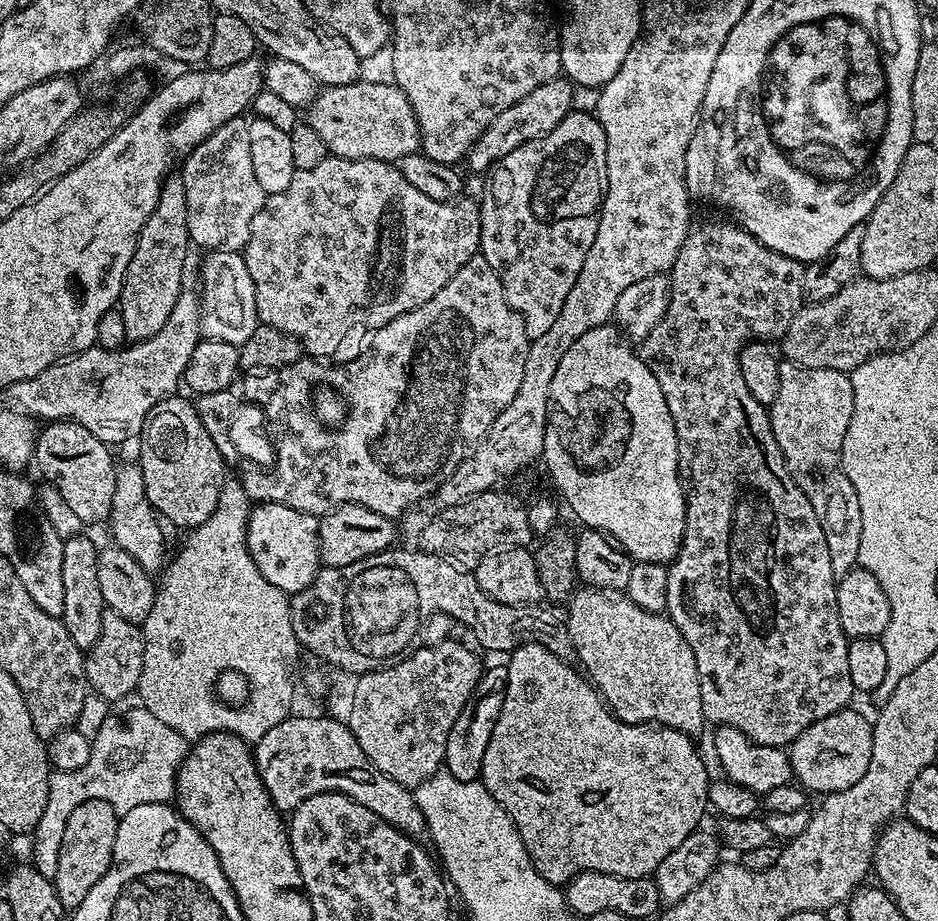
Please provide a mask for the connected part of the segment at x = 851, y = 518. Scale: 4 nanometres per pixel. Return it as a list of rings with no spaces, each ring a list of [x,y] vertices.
[[[781,363],[778,398],[774,398],[770,406],[774,438],[782,450],[788,473],[794,478],[798,490],[806,494],[810,506],[814,506],[814,514],[818,514],[822,534],[826,534],[826,546],[830,546],[830,570],[834,570],[837,578],[850,574],[850,570],[859,565],[858,546],[862,546],[862,506],[858,506],[858,494],[854,494],[854,486],[850,486],[850,478],[846,478],[842,466],[842,442],[846,430],[850,430],[853,414],[854,386],[849,373]]]

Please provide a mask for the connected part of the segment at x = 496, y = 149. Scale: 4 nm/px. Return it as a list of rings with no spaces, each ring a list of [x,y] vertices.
[[[567,78],[542,82],[542,86],[530,90],[526,98],[518,98],[514,106],[502,110],[502,114],[498,114],[498,118],[494,118],[494,122],[490,122],[486,130],[482,130],[478,142],[470,146],[466,157],[469,170],[480,172],[479,174],[487,173],[488,169],[493,168],[499,160],[506,158],[510,150],[518,150],[518,146],[534,138],[542,138],[542,134],[550,134],[550,130],[554,130],[554,126],[558,126],[558,122],[562,122],[562,118],[566,118],[569,112],[573,111],[572,91],[574,91],[574,85]]]

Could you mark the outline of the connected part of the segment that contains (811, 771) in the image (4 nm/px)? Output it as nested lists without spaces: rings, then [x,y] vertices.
[[[851,707],[815,720],[790,746],[790,759],[795,779],[809,793],[827,794],[846,790],[866,774],[872,753],[872,725],[860,712]]]

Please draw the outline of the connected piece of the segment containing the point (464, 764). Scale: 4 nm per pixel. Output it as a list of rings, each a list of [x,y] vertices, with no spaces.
[[[507,667],[492,668],[483,673],[476,684],[476,690],[467,706],[454,718],[454,726],[450,726],[450,738],[446,738],[443,767],[458,782],[470,782],[480,779],[482,758],[486,758],[486,746],[490,746],[490,734],[494,734],[494,722],[498,722],[498,714],[502,710],[504,691],[506,690]]]

